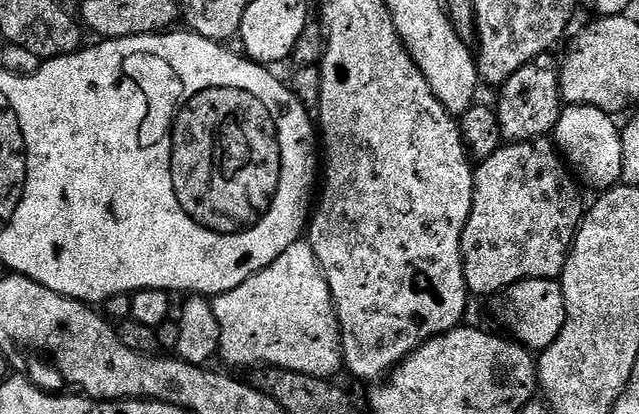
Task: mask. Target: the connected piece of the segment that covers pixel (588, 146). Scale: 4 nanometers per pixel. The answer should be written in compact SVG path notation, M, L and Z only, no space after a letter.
M570 105L562 108L559 123L551 134L562 158L579 178L580 184L590 185L591 188L597 189L596 191L611 189L621 181L621 129L613 121L616 120L610 114L590 105Z

